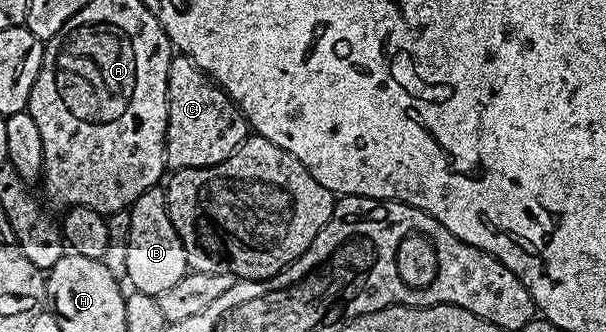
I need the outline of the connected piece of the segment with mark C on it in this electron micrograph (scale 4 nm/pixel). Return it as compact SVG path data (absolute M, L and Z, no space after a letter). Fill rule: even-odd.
M176 54L172 58L167 78L167 93L168 125L164 153L166 166L172 172L217 165L228 159L249 138L249 124L246 117L239 112L238 105L225 94L222 87L210 75L206 75L187 55Z

